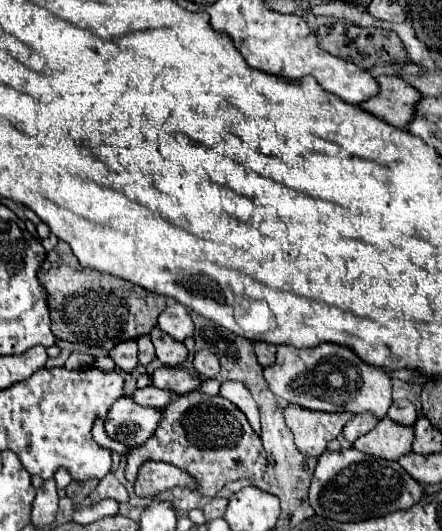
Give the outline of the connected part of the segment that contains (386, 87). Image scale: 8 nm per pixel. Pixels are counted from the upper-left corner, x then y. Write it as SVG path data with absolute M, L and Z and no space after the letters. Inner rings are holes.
M380 75L378 85L378 95L368 99L366 103L360 103L360 107L386 121L388 125L400 129L406 127L414 113L414 103L420 99L420 93L414 87L410 87L404 79L390 75Z

